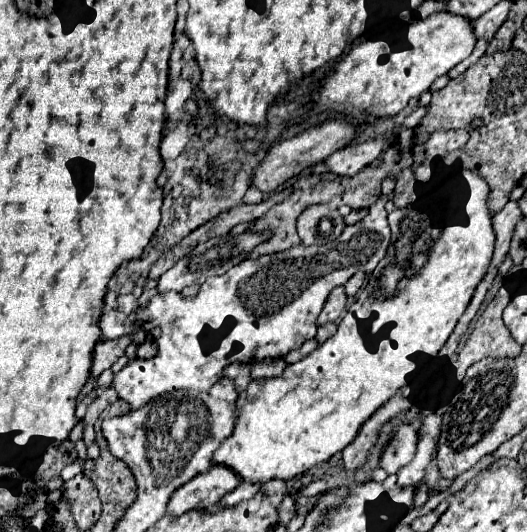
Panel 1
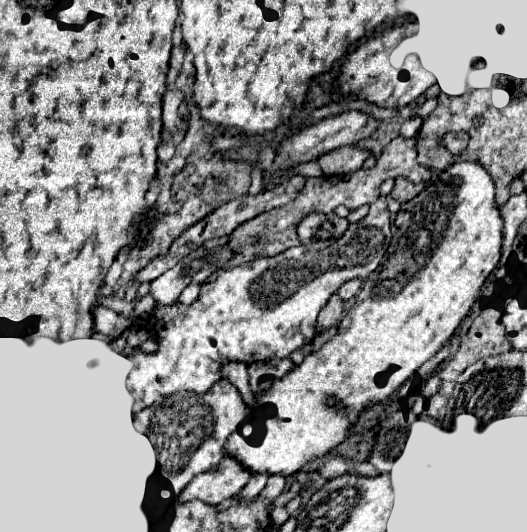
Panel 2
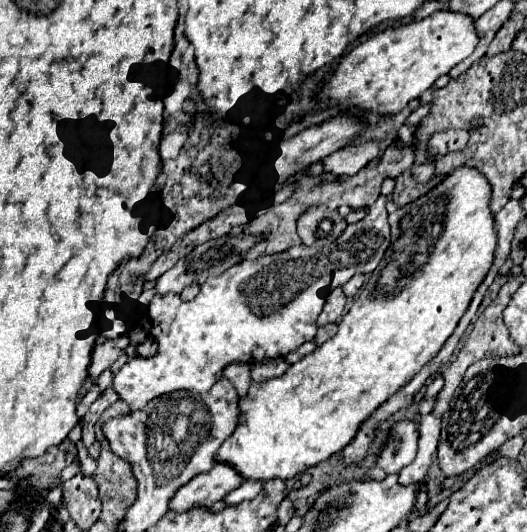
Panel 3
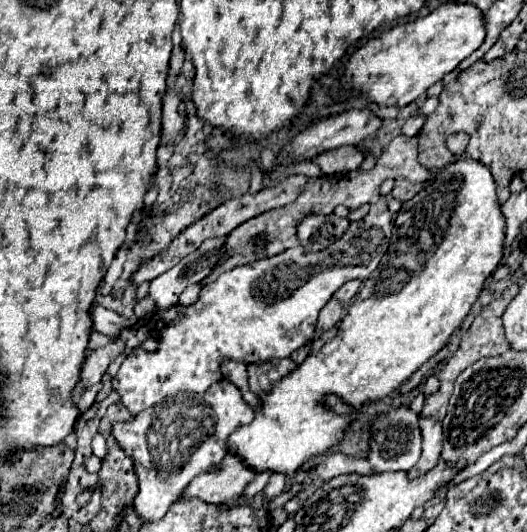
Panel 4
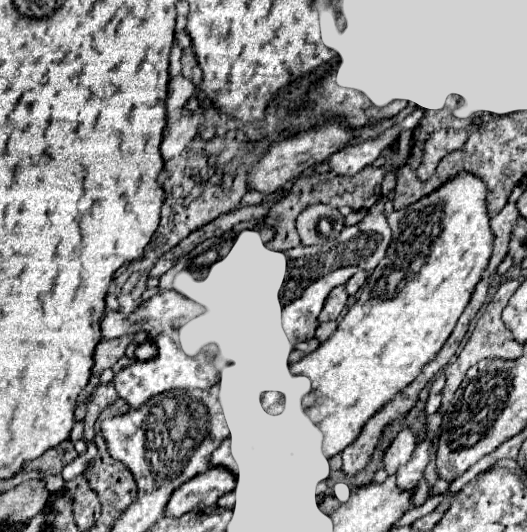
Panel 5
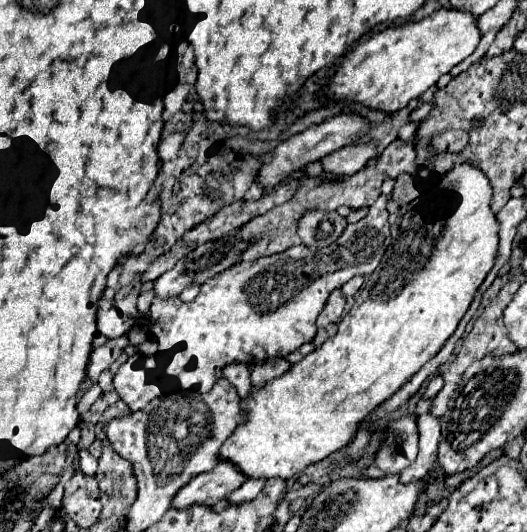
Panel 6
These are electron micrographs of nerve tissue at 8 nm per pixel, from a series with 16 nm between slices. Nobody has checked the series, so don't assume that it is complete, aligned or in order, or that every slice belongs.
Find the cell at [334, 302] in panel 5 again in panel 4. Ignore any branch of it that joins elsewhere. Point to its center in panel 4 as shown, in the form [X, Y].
[331, 315]

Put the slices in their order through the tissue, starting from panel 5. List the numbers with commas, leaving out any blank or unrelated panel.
5, 1, 3, 6, 2, 4

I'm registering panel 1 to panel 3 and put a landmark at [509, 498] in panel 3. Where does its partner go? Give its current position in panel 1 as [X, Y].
[509, 498]

